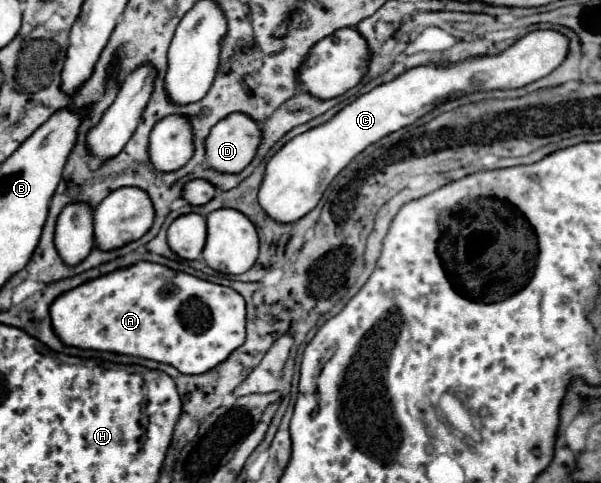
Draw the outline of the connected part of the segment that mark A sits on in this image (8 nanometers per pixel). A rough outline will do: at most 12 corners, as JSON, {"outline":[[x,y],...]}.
{"outline":[[138,262],[50,306],[66,346],[204,374],[246,302]]}

